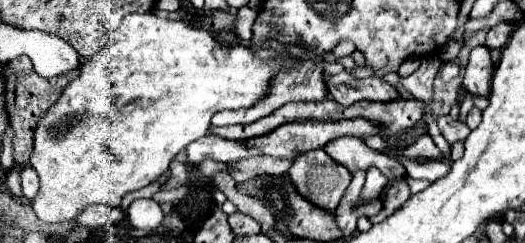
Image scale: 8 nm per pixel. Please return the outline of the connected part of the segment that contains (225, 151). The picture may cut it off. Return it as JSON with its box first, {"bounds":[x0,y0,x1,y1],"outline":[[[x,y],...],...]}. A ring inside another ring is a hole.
{"bounds":[187,134,259,164],"outline":[[[207,134],[187,146],[187,158],[191,164],[199,164],[205,158],[217,162],[237,162],[251,156],[259,156],[259,152],[251,152],[251,148],[247,148],[247,140],[227,140],[215,134]]]}

